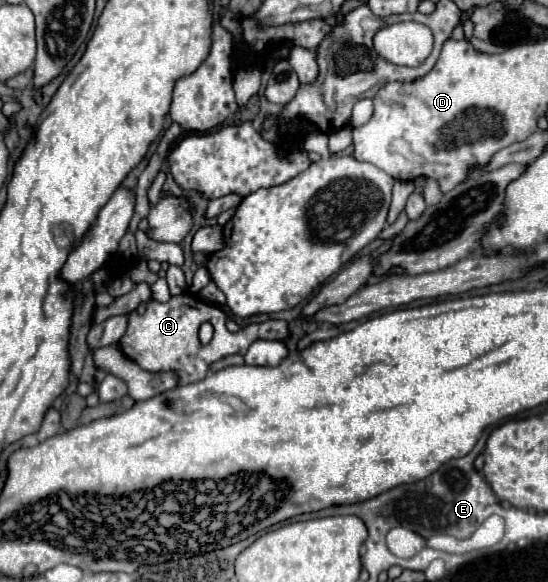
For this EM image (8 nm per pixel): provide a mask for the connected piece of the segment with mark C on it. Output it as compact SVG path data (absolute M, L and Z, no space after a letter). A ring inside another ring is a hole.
M185 292L181 296L173 296L165 304L151 300L143 316L131 312L129 328L119 340L119 348L127 358L137 362L143 370L147 372L175 370L179 374L179 384L191 384L191 382L199 382L201 378L205 378L213 362L229 354L245 354L247 348L259 338L287 340L289 336L291 336L289 324L285 320L267 320L261 324L249 324L241 328L237 334L233 334L225 328L225 314L221 308L205 304L199 298L193 298L193 294ZM203 322L211 322L215 328L213 340L209 344L199 342L199 326Z

